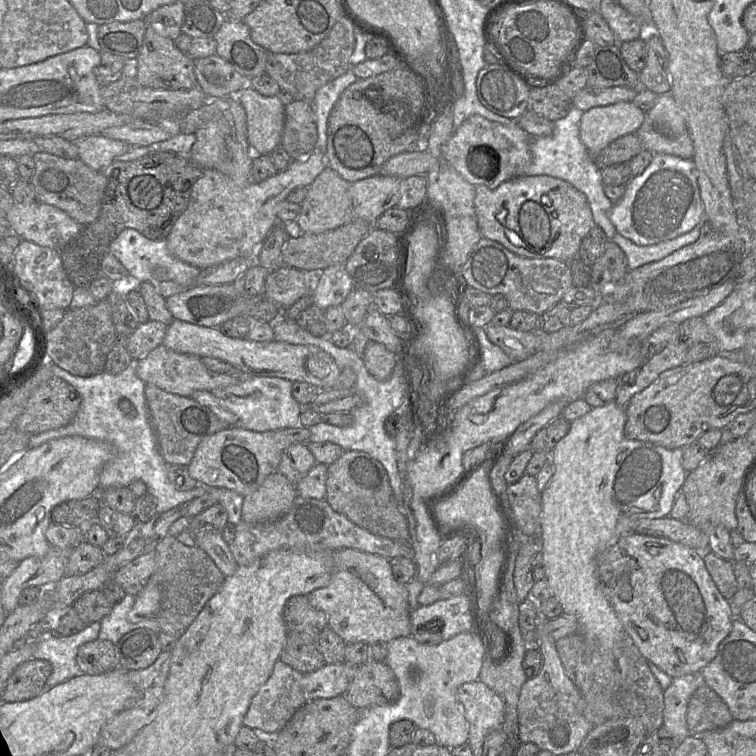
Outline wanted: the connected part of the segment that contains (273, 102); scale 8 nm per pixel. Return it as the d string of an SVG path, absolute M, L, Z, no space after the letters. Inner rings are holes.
M246 85L237 94L246 113L247 140L253 154L269 154L279 146L285 106L278 96L263 96Z

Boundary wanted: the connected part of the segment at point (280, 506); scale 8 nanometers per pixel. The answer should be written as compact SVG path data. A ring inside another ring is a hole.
M277 470L256 491L244 497L242 520L250 523L277 520L290 511L297 495L295 485Z

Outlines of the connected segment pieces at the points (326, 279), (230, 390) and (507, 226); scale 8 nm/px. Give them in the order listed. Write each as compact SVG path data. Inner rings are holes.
M345 265L330 266L316 274L312 304L323 310L330 306L339 306L352 289L352 279L346 272Z
M250 376L236 385L214 389L211 393L224 408L238 417L238 425L244 429L263 433L301 427L299 421L302 406L293 398L292 382L286 379Z
M546 175L520 176L496 189L475 186L476 221L482 237L496 241L511 252L526 258L555 258L570 262L578 256L582 240L595 226L586 196L570 183Z

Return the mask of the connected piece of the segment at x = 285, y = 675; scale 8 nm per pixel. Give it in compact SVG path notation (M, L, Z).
M281 659L277 660L270 677L252 698L244 716L243 725L273 734L281 731L294 713L307 702L302 689L303 676L304 674L293 669Z

